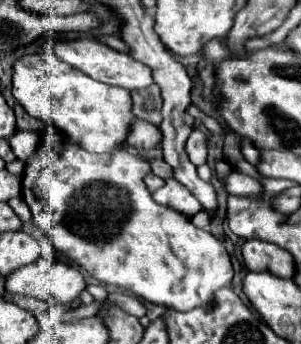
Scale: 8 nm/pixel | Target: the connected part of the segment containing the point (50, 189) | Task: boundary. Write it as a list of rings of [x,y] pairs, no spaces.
[[[55,130],[51,134],[53,136],[47,136],[49,140],[35,156],[25,162],[21,196],[33,214],[33,224],[49,236],[55,250],[71,258],[99,282],[125,288],[151,304],[161,304],[179,312],[195,308],[209,312],[215,306],[215,292],[223,286],[231,286],[233,280],[233,266],[225,246],[207,230],[195,228],[191,218],[153,202],[143,182],[151,166],[143,156],[129,154],[125,148],[113,154],[91,154],[73,146],[61,132]]]

